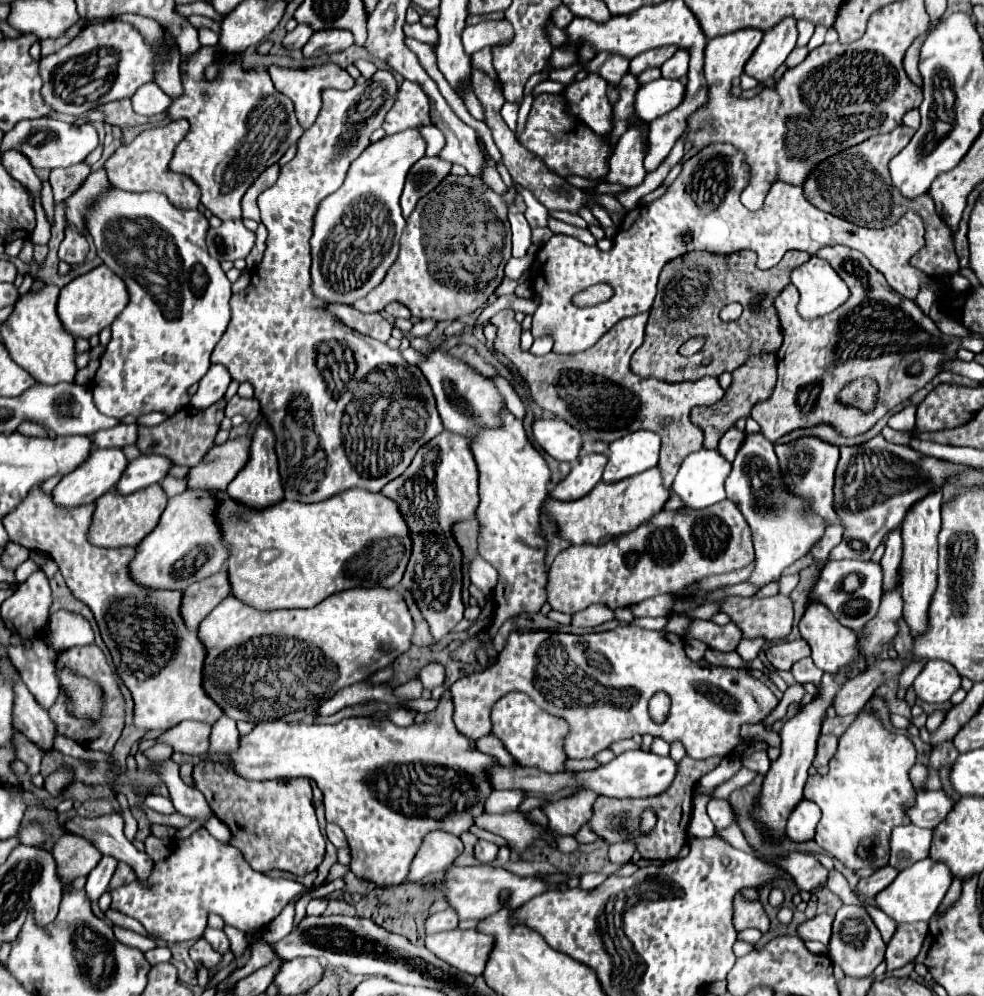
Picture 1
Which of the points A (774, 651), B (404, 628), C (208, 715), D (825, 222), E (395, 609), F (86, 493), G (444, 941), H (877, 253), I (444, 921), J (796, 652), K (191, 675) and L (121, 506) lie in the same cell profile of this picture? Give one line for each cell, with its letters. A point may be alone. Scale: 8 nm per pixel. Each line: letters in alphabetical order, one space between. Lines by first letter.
A J
B E
C K
D H
F
G
I
L

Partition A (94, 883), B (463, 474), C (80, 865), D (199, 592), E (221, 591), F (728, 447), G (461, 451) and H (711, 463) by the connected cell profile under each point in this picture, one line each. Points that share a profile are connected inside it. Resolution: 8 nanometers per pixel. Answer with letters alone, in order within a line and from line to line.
A
B G
C
D E
F
H

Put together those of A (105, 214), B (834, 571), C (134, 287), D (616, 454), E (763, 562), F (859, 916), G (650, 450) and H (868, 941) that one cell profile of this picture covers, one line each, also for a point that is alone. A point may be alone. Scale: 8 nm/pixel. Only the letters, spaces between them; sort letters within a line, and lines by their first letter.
A C
B
D G
E
F H

